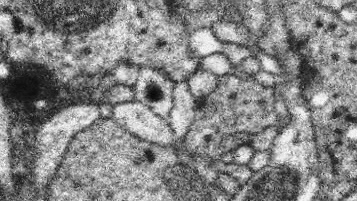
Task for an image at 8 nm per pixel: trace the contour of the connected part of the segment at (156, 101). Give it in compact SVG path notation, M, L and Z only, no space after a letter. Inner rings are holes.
M140 67L138 80L133 86L134 99L147 104L158 117L169 119L174 83L159 70Z

